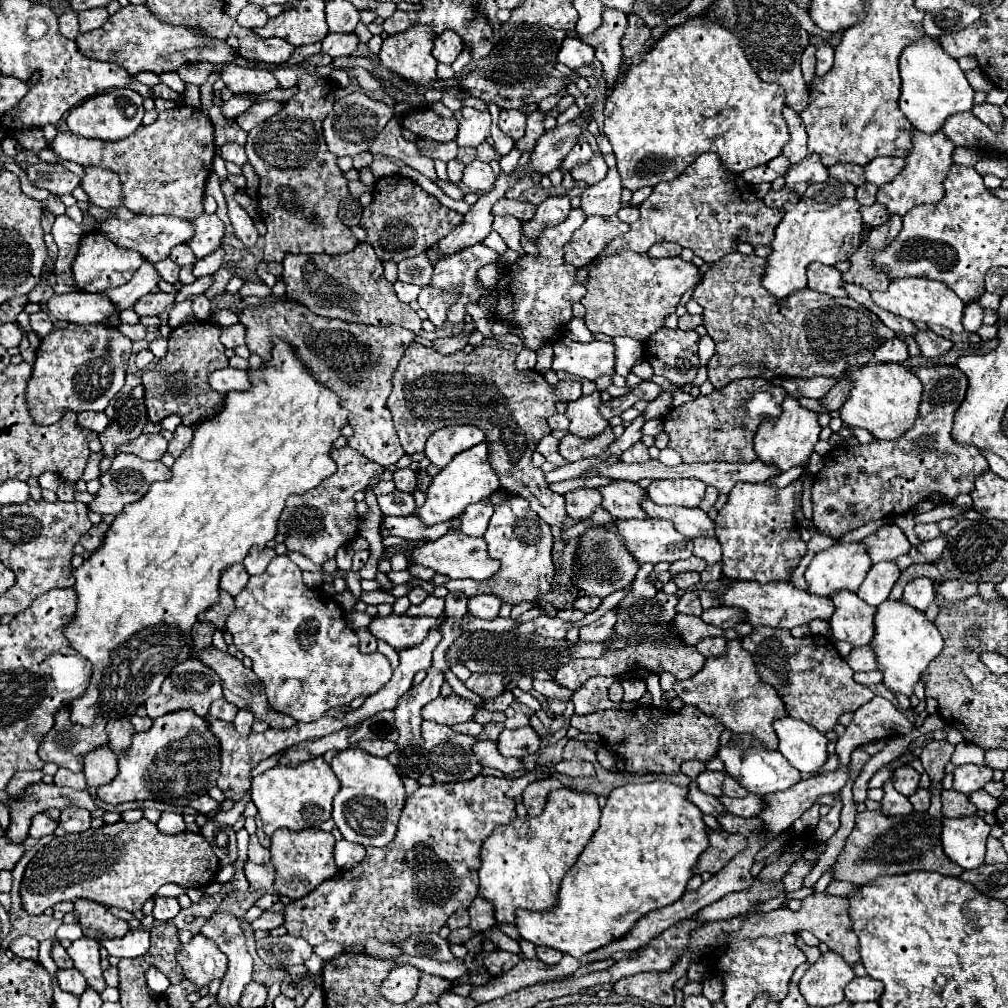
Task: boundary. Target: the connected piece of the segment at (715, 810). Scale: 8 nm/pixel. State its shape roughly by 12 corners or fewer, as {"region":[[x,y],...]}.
{"region":[[695,781],[689,783],[689,799],[703,813],[725,815],[717,797],[701,793]]}

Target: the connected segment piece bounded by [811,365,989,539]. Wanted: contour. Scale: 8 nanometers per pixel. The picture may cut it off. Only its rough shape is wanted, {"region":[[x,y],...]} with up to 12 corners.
{"region":[[955,365],[911,369],[915,425],[839,445],[813,481],[813,523],[833,539],[953,503],[989,471],[951,439],[967,391]]}

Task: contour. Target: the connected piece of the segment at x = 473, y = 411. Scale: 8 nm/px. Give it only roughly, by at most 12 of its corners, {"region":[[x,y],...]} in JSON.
{"region":[[411,343],[387,407],[405,453],[447,425],[485,433],[501,489],[563,549],[565,499],[531,453],[579,381],[519,371],[515,351]]}

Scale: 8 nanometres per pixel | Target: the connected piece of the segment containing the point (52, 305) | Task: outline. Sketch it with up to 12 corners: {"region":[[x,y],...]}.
{"region":[[83,291],[53,295],[43,309],[79,325],[119,311],[105,295]]}

